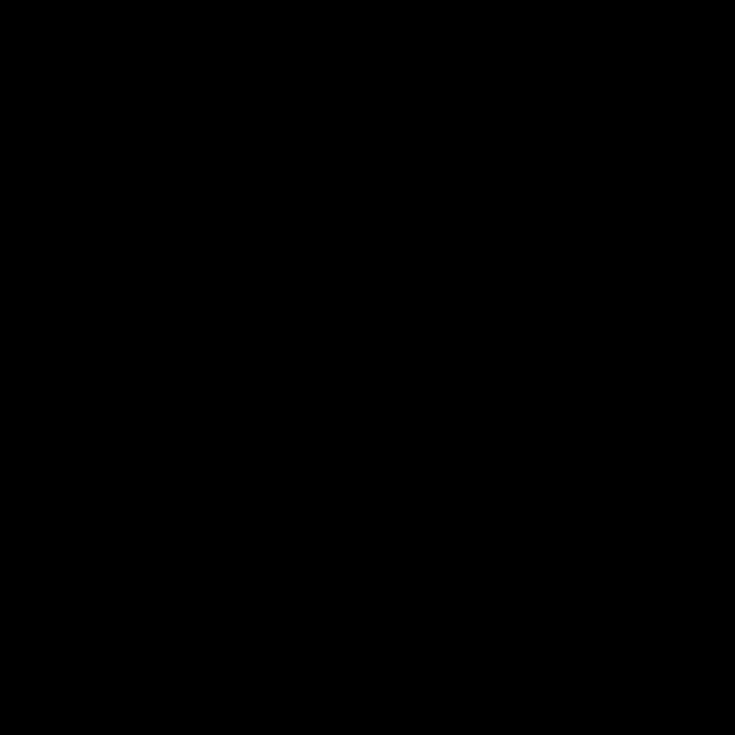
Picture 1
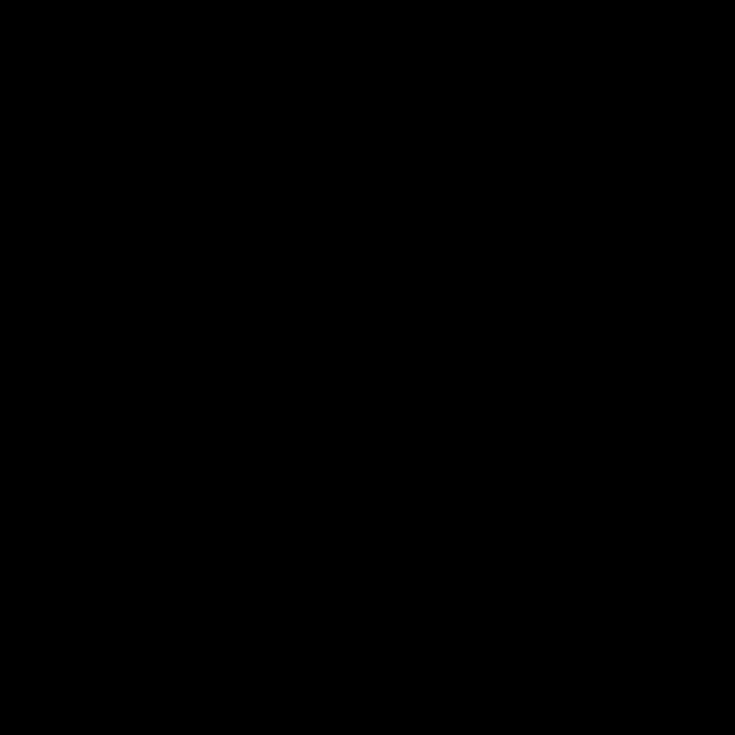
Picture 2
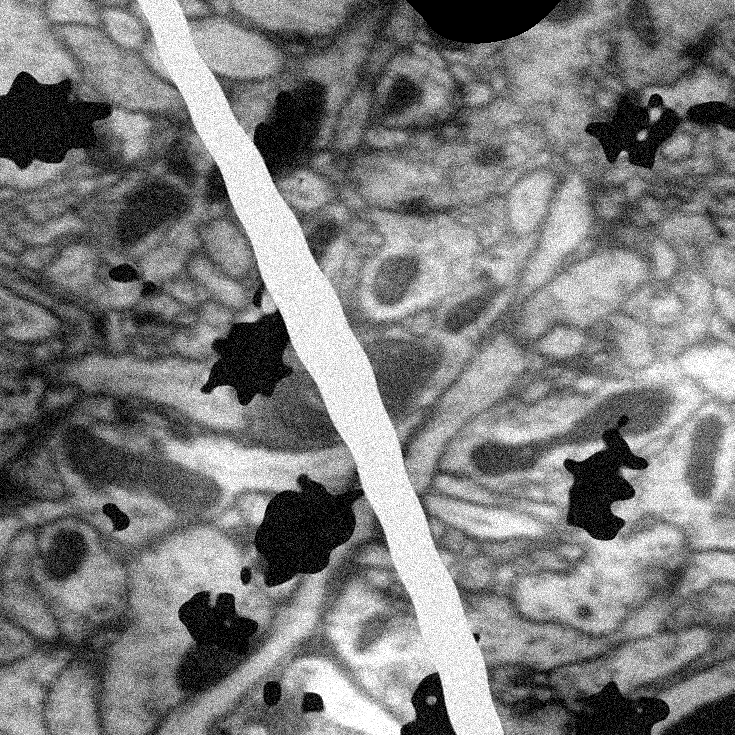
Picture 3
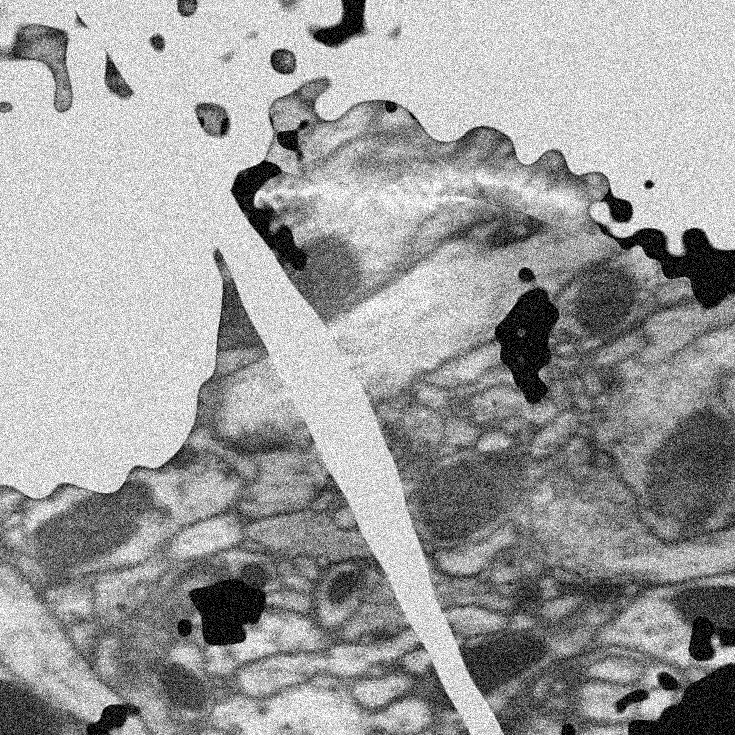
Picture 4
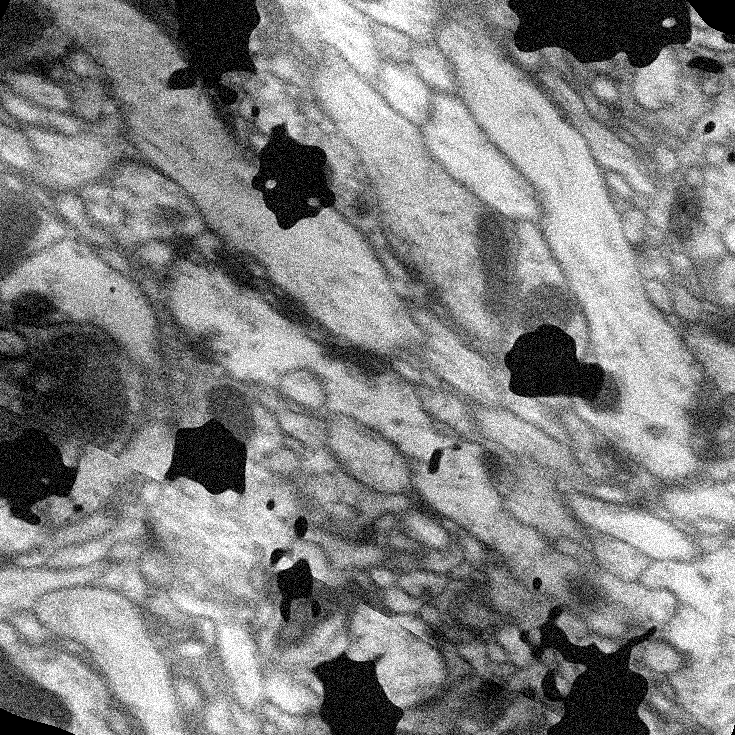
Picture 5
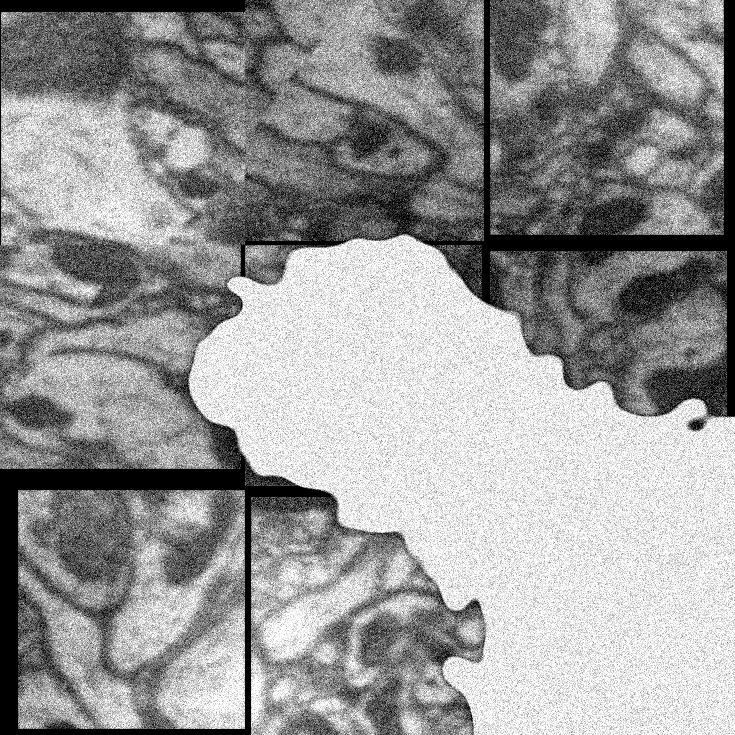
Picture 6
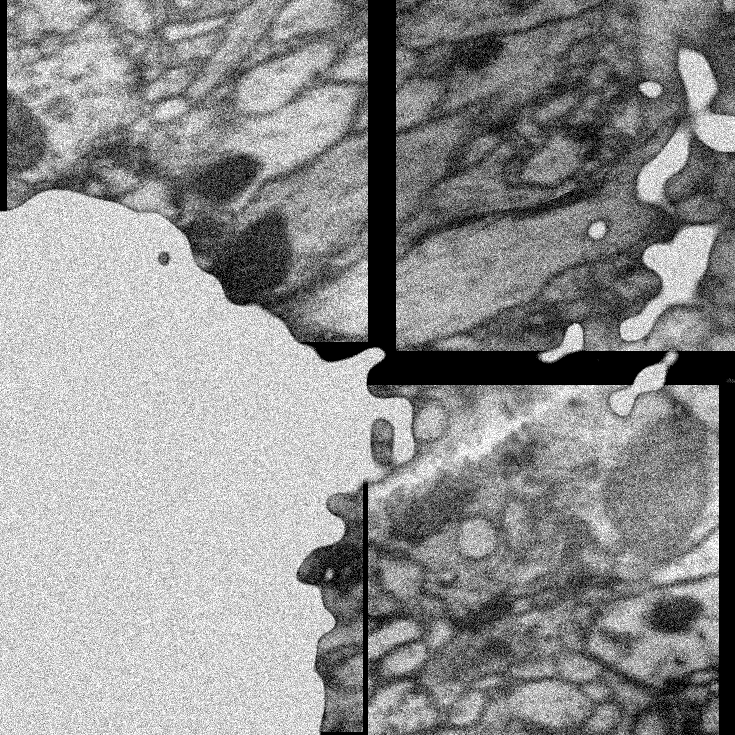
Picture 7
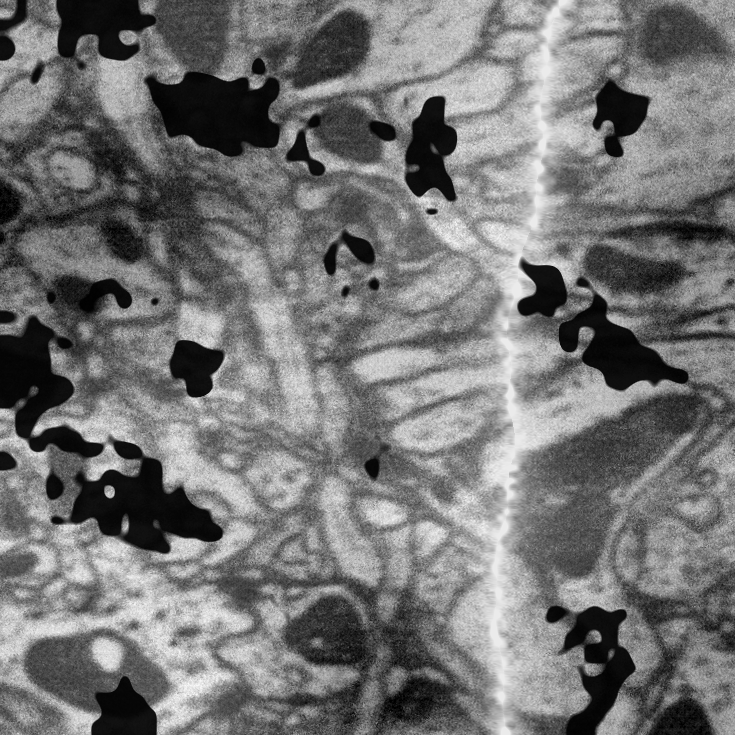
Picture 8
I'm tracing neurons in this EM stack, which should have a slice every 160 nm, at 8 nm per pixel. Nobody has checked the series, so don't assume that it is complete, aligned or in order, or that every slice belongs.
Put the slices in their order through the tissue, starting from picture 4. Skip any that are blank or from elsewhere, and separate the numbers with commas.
4, 7, 5, 6, 8, 3

